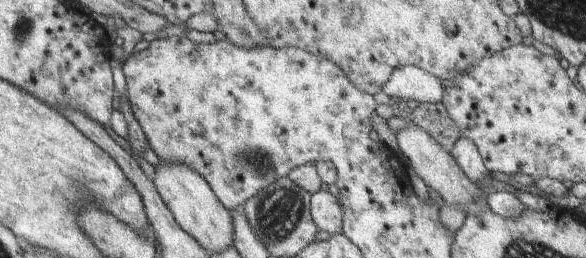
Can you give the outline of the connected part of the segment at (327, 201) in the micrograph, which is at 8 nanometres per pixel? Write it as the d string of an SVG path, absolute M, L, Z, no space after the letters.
M322 189L311 194L312 220L318 225L319 232L342 233L343 210L337 197Z

